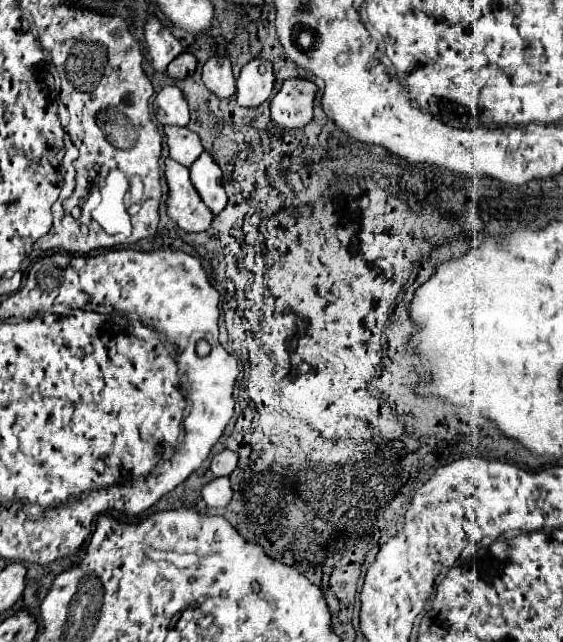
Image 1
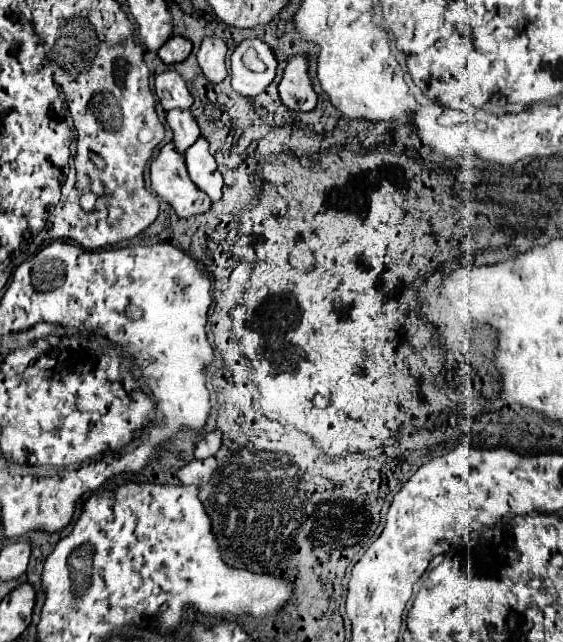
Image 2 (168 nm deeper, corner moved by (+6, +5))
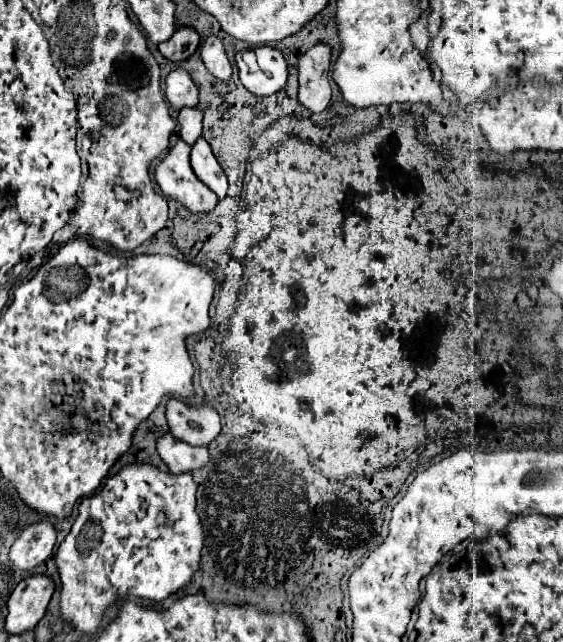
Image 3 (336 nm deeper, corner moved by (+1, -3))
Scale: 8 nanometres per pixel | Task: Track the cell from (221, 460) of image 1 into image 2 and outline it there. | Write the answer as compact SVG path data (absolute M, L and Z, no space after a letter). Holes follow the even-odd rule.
M216 428L212 432L204 432L202 438L196 442L194 448L194 456L196 458L208 458L214 456L218 452L218 448L222 446L222 432Z

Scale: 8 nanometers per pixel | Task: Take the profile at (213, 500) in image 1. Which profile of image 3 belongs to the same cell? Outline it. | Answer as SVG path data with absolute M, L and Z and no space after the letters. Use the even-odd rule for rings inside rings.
M165 434L157 440L157 450L173 474L191 474L209 464L207 448L179 444L179 440L175 440L171 434Z

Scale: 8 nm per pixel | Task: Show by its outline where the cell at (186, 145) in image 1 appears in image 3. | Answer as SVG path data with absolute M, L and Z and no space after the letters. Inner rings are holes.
M183 108L177 116L177 122L179 122L179 136L183 142L187 142L189 146L193 146L197 142L197 138L201 136L203 132L203 126L201 126L201 116L203 112L199 112L199 108Z

